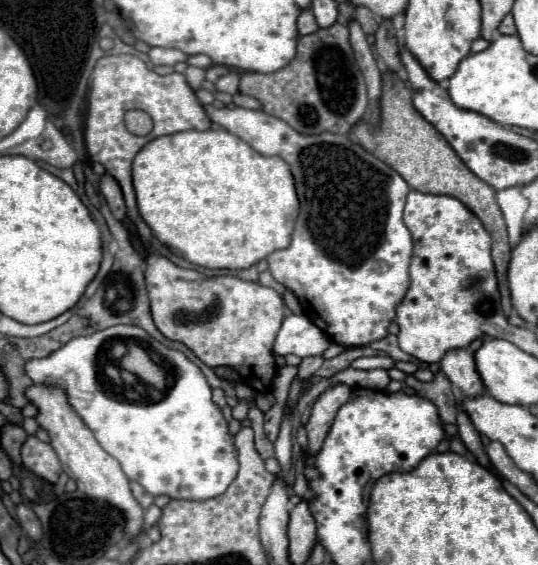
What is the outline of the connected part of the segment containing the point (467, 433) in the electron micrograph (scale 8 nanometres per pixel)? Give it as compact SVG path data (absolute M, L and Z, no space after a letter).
M458 412L458 430L460 430L460 438L466 444L466 448L470 452L474 452L478 464L482 466L490 466L490 460L486 458L486 452L482 450L482 442L480 442L480 434L476 432L476 428L472 426L472 422L468 420L468 416L464 412Z

